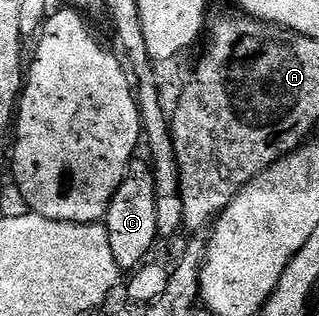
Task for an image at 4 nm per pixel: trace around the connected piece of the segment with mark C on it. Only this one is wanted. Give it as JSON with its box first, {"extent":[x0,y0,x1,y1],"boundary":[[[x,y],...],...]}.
{"extent":[103,158,159,270],"boundary":[[[141,158],[134,159],[129,165],[123,182],[119,182],[111,198],[103,221],[111,244],[111,254],[115,256],[115,262],[122,270],[136,270],[145,264],[150,259],[149,251],[152,250],[153,243],[158,243],[159,240],[155,218],[155,202],[157,201],[155,178],[152,167],[144,159],[142,160]]]}

